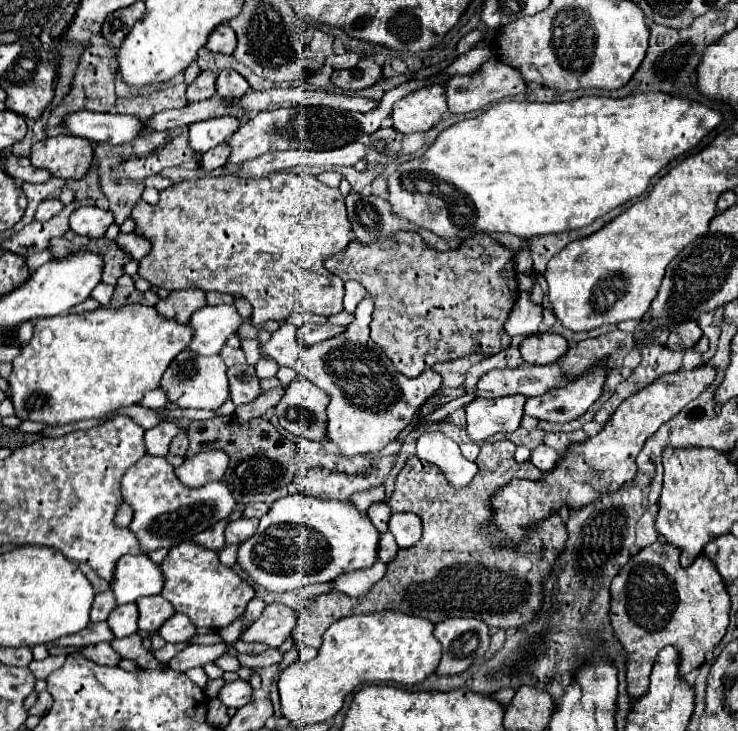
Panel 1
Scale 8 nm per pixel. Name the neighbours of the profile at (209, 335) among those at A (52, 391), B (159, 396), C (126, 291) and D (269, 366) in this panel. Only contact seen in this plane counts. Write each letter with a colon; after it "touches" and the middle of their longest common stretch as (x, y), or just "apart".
A: touches (193, 334)
B: apart
C: apart
D: apart

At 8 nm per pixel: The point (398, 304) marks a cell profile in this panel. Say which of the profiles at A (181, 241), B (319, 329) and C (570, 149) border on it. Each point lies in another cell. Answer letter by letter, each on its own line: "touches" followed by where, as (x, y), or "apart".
A: touches (330, 270)
B: apart
C: touches (470, 235)

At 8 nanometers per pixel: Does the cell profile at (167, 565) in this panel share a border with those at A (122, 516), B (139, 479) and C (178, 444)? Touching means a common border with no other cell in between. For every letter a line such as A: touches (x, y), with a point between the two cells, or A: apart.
A: apart
B: touches (180, 544)
C: apart

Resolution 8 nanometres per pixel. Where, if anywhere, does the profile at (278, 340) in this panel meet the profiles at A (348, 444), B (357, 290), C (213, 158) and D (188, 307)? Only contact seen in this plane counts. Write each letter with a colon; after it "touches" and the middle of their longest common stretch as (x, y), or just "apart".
A: touches (297, 355)
B: apart
C: apart
D: apart

